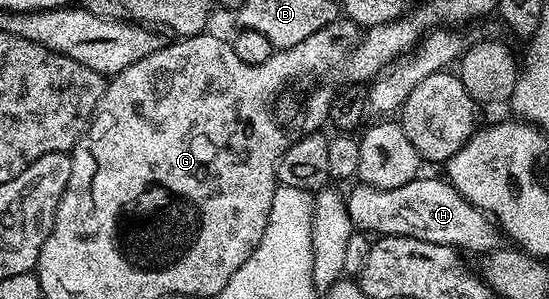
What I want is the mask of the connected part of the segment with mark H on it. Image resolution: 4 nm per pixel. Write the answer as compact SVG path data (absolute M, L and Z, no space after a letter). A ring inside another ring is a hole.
M418 176L403 184L403 188L390 190L357 184L349 198L344 199L344 204L354 227L373 236L411 236L419 240L446 242L458 248L470 246L471 249L482 252L488 252L495 246L492 238L495 226L490 215L478 206L471 205L455 187L442 179L440 182L437 178Z

